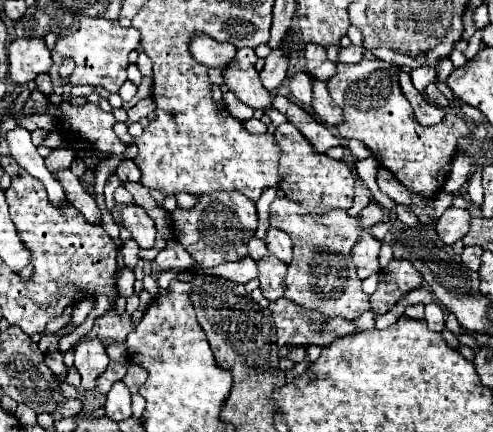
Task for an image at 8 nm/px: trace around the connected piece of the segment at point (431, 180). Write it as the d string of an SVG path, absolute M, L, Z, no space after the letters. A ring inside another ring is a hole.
M361 60L357 64L339 62L337 74L327 82L327 86L335 104L345 114L343 126L337 128L339 136L343 136L345 140L357 138L359 142L363 142L373 152L373 158L383 168L393 172L395 178L403 182L409 190L419 192L425 198L433 198L431 194L437 194L443 188L445 176L451 168L451 156L457 150L457 140L469 134L469 126L463 118L459 118L457 114L446 114L442 122L435 126L421 126L413 116L411 104L407 104L407 98L403 96L403 92L399 92L399 70L395 70L389 62L383 60Z

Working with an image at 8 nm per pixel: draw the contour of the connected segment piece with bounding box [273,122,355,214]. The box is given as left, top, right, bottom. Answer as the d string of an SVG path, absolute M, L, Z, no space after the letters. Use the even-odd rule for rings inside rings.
M291 122L277 126L273 136L281 148L279 188L285 192L285 198L301 202L315 214L323 214L331 208L351 208L355 176L345 160L335 160L327 154L315 152L311 148L311 142Z

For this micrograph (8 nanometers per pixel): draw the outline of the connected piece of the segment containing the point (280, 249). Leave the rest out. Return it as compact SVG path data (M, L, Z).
M271 226L271 228L267 230L265 244L267 244L269 252L275 254L281 262L285 262L285 264L291 262L291 256L293 256L293 244L291 244L291 238L287 236L287 232L283 232L283 230Z

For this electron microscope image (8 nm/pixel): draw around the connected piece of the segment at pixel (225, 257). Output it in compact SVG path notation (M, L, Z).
M213 192L213 194L203 194L203 196L199 196L199 202L191 210L177 208L171 214L171 220L173 220L175 238L185 246L185 250L191 254L191 258L199 266L205 266L205 268L207 266L215 266L215 264L223 264L223 262L241 260L247 254L247 240L251 236L255 236L255 230L257 230L257 210L255 210L255 202L249 200L247 196L239 194L239 192Z

